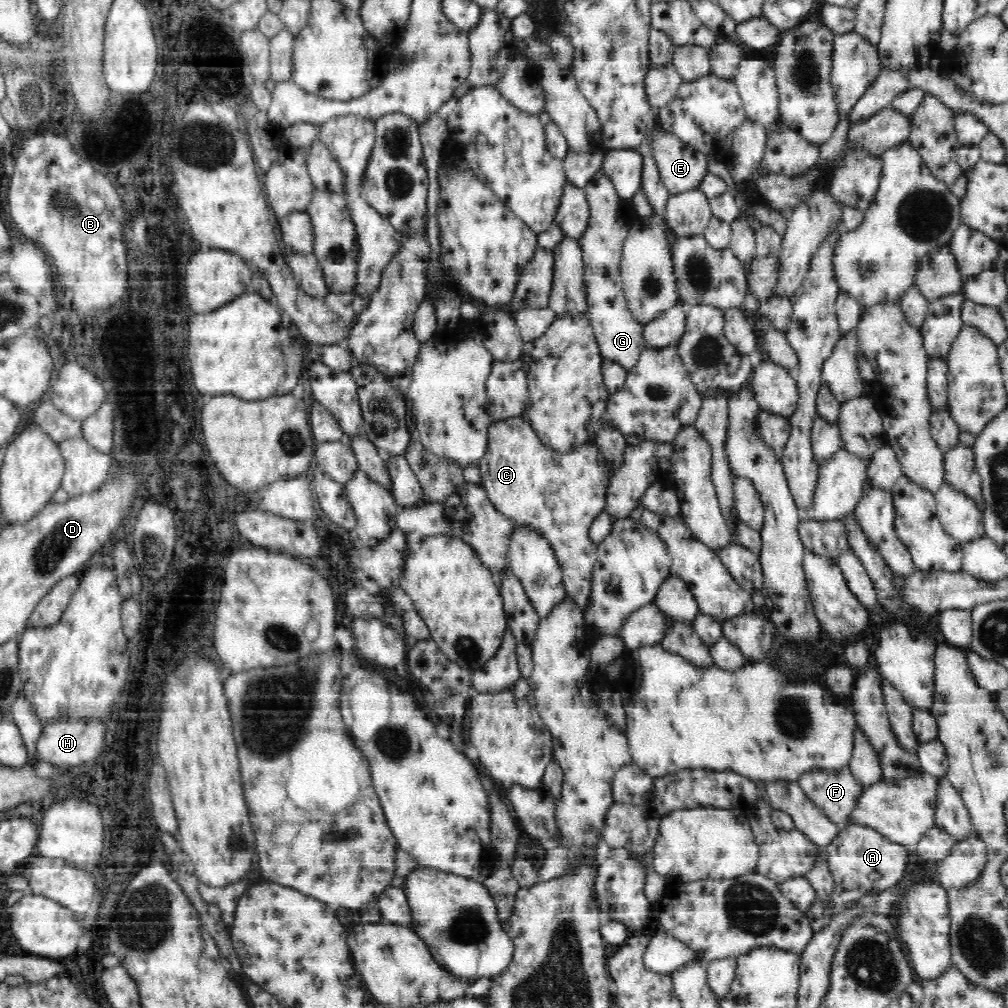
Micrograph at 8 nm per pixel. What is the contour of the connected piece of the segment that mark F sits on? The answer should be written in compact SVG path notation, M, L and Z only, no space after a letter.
M849 765L843 766L840 770L830 771L824 769L814 769L800 775L798 784L804 789L806 796L814 802L814 806L822 809L822 812L836 824L845 825L849 821L856 806L857 799L863 793L862 785L858 779L854 778Z

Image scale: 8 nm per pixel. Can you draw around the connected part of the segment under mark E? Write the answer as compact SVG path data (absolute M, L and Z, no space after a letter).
M658 130L652 140L646 142L647 150L652 151L654 161L658 165L660 180L670 194L678 194L692 189L698 189L702 179L708 174L708 155L689 147L671 132Z

